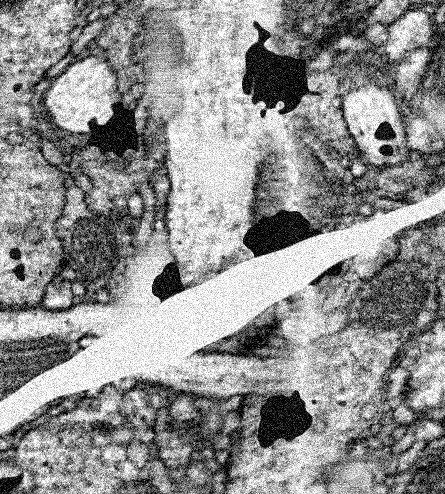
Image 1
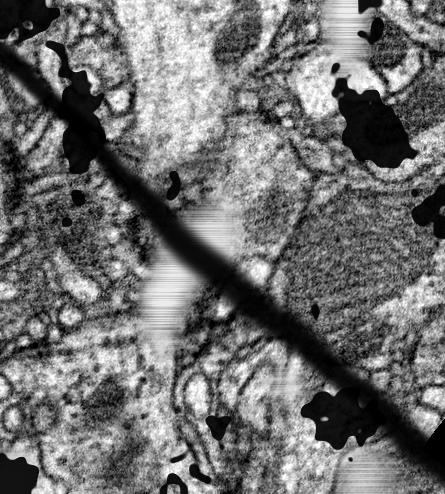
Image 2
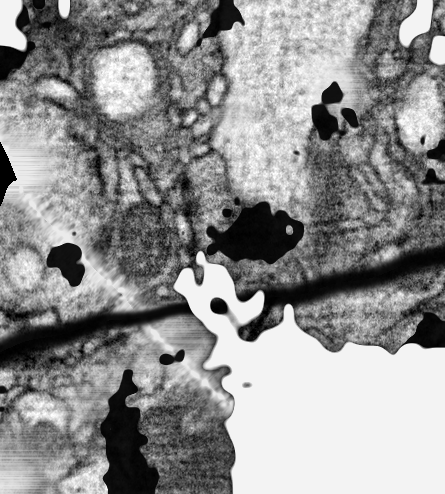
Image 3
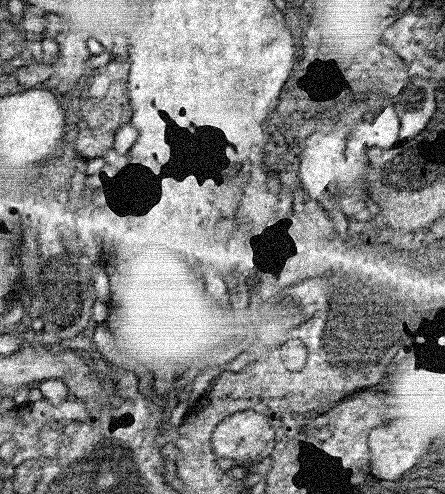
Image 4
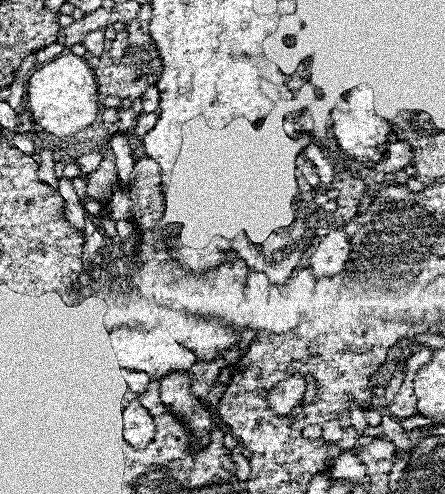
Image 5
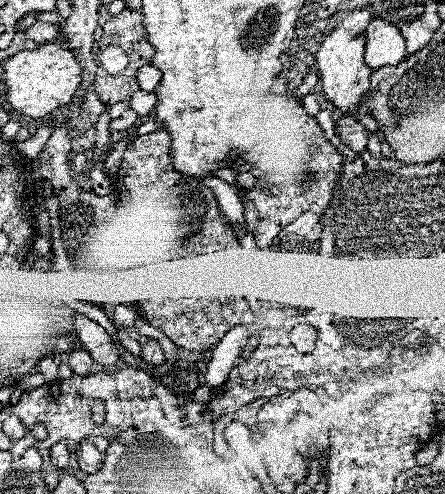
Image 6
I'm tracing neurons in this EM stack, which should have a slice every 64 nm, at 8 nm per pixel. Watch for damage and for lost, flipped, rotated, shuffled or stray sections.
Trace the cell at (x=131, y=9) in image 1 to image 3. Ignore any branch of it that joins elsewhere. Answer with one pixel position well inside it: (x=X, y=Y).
(x=207, y=60)

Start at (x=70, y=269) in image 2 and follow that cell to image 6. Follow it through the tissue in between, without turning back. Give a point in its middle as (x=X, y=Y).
(x=96, y=340)

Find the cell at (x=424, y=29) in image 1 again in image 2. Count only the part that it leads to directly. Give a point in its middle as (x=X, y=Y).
(x=361, y=84)

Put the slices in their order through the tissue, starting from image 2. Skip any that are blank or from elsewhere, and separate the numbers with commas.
2, 6, 4, 3, 5, 1

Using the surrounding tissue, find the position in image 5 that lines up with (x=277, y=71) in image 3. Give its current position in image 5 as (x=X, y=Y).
(x=211, y=76)

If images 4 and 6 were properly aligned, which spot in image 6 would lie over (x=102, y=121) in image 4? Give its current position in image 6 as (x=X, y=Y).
(x=121, y=68)

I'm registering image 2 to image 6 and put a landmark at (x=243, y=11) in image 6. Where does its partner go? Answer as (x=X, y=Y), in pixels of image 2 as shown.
(x=221, y=23)

